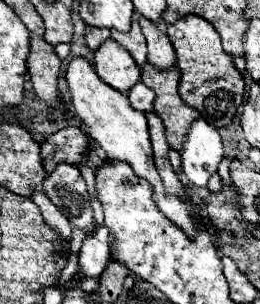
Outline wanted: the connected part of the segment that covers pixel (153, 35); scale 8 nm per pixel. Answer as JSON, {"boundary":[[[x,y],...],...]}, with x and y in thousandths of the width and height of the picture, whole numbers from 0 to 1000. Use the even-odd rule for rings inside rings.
{"boundary":[[[550,53],[535,72],[542,72],[542,99],[565,125],[565,158],[573,158],[565,204],[588,217],[619,217],[619,224],[665,224],[681,197],[673,197],[665,145],[635,112],[635,92]]]}

